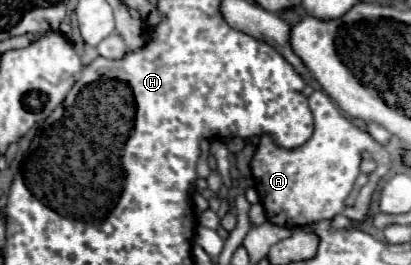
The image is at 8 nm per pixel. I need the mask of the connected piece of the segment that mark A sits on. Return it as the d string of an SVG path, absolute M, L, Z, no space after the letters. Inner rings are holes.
M315 90L309 96L309 108L313 112L315 118L315 132L313 136L297 150L285 150L279 148L271 136L261 136L261 142L251 158L251 172L253 172L253 184L259 192L261 204L265 208L267 220L275 226L283 226L283 228L301 228L307 224L315 224L317 220L331 220L337 214L345 214L349 220L353 222L363 222L369 214L369 206L371 206L371 196L379 184L379 180L387 174L387 170L391 168L391 158L389 152L375 142L365 130L361 130L359 126L355 126L345 114L339 112L339 108L331 102L331 98L323 92L323 90ZM363 152L369 152L371 158L377 162L377 168L369 174L369 180L363 182L361 186L357 186L357 178L361 176L361 160L363 160ZM353 192L353 206L345 206L345 200L349 198L349 194Z

